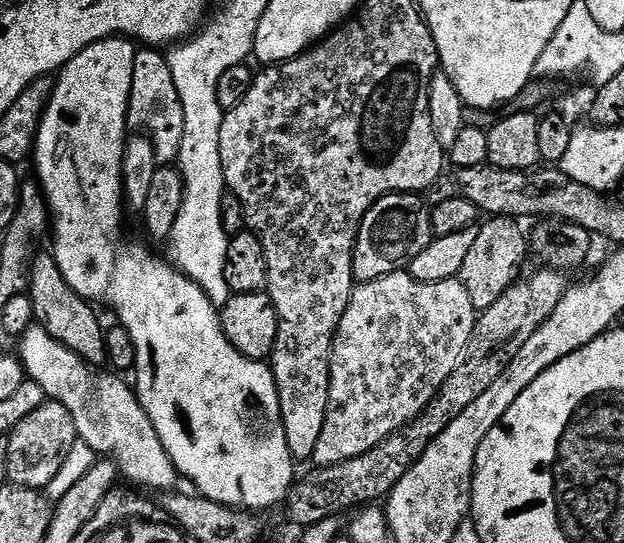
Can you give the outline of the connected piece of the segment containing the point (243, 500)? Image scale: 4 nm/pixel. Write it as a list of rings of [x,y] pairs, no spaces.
[[[111,36],[104,40],[98,40],[94,44],[89,44],[80,54],[76,54],[66,65],[57,73],[54,81],[54,93],[46,107],[46,113],[42,115],[40,130],[34,140],[34,151],[32,153],[32,164],[38,167],[36,179],[42,189],[42,195],[45,196],[47,205],[52,213],[52,236],[54,232],[54,248],[52,255],[54,260],[60,266],[68,286],[76,290],[85,300],[99,302],[98,300],[107,300],[114,307],[118,314],[117,323],[125,329],[131,336],[135,346],[137,356],[136,373],[138,372],[138,384],[136,391],[138,400],[142,403],[142,409],[148,414],[164,450],[172,458],[174,467],[179,477],[191,480],[195,484],[197,495],[207,496],[212,502],[217,504],[226,504],[230,508],[240,508],[249,510],[255,514],[261,513],[261,508],[274,508],[283,503],[289,497],[290,489],[295,483],[294,467],[296,461],[288,450],[288,442],[284,434],[282,425],[282,411],[278,401],[278,387],[274,381],[274,374],[269,363],[260,360],[249,360],[244,354],[240,354],[228,342],[228,338],[222,332],[222,317],[220,315],[219,305],[214,304],[204,294],[204,290],[196,282],[179,272],[173,263],[161,260],[158,256],[150,256],[150,252],[142,244],[130,244],[127,248],[118,248],[114,243],[118,240],[118,235],[122,232],[122,210],[124,211],[123,197],[123,177],[122,168],[125,166],[126,147],[128,145],[129,118],[129,98],[132,90],[133,64],[136,53],[136,44],[133,39],[123,38],[121,36]]]

